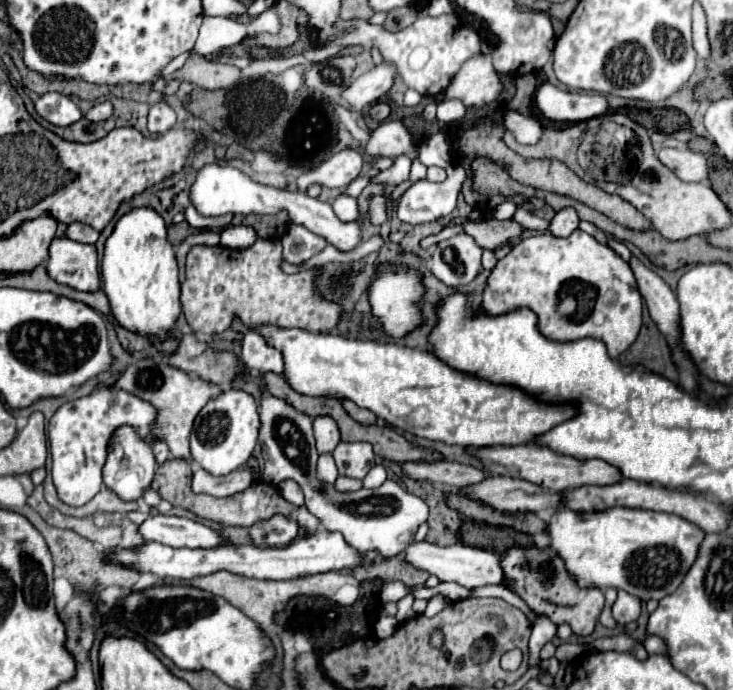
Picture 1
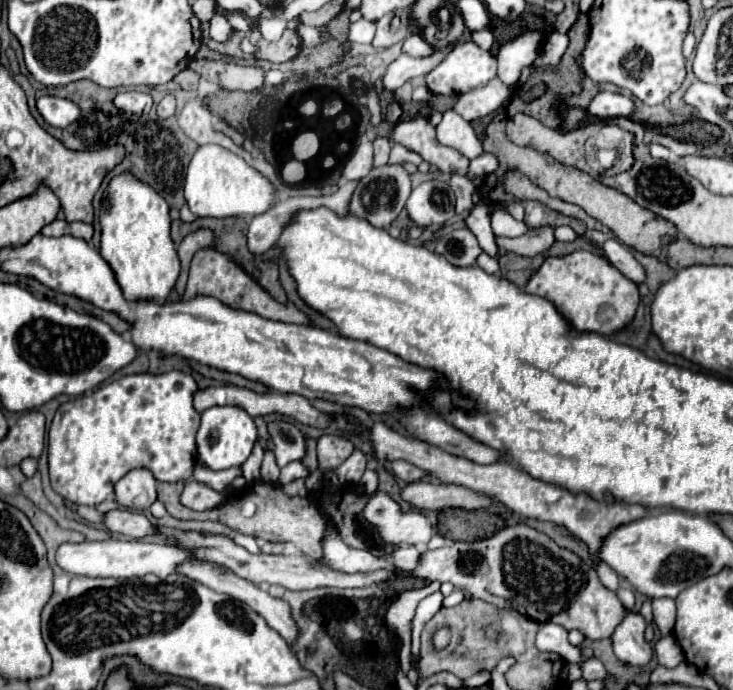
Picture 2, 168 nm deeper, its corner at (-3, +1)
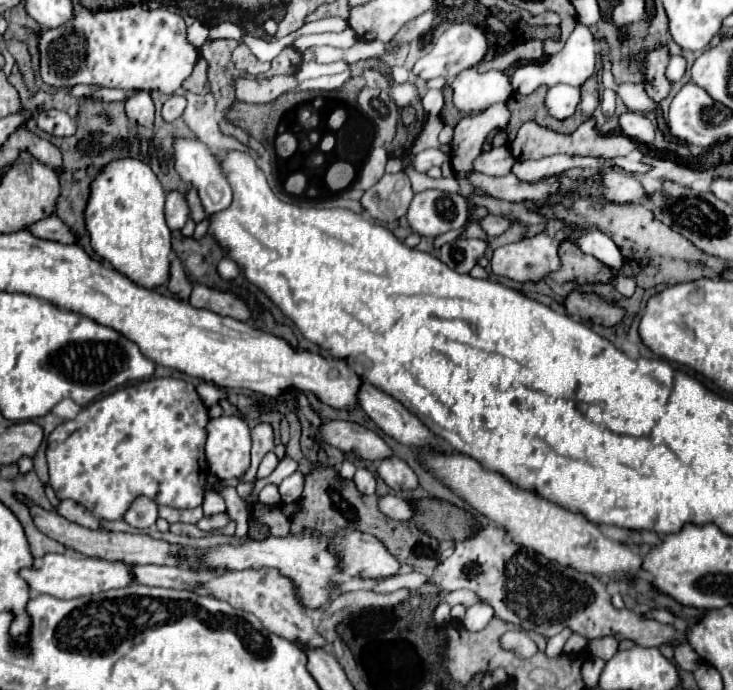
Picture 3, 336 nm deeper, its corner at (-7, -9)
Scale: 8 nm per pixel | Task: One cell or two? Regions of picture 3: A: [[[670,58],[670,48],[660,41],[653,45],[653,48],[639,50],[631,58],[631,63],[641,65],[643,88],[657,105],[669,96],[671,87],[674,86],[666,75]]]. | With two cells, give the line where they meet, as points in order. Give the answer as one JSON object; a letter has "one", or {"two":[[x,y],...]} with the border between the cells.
{"A":"one"}

